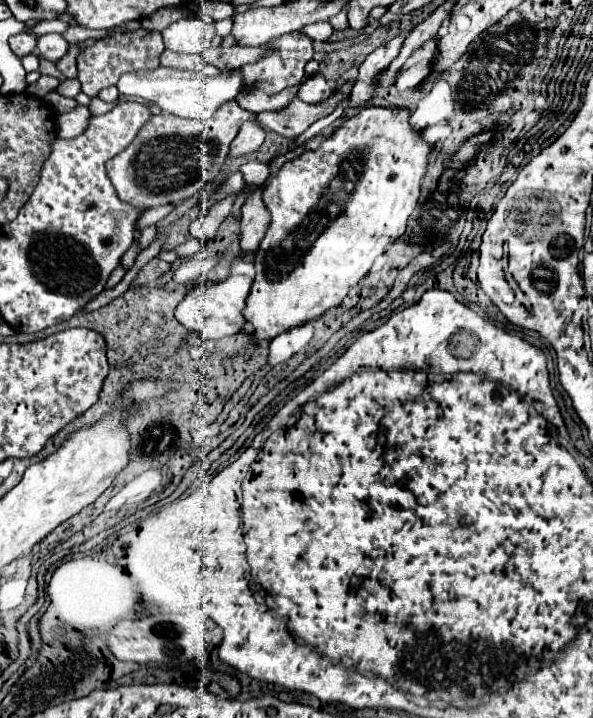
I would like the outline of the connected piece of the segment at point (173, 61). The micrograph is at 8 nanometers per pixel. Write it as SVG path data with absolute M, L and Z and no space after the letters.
M164 50L160 56L160 66L164 68L178 68L178 70L202 70L204 60L198 54L176 54L170 50Z

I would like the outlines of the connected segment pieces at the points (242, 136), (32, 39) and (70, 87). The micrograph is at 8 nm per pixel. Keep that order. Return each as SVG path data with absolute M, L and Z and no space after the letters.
M256 120L242 124L238 136L230 144L230 158L240 158L250 152L256 152L264 142L264 128Z
M26 32L16 34L16 36L10 38L10 48L12 48L12 52L16 56L22 58L22 56L26 56L26 54L30 54L30 52L36 50L36 36L26 34Z
M64 80L64 82L56 88L56 92L62 94L62 96L74 98L76 94L80 94L80 84L78 84L78 80Z

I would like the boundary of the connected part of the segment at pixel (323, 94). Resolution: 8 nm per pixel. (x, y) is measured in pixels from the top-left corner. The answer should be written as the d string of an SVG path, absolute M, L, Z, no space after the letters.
M314 74L302 84L302 88L298 92L298 98L302 102L308 102L308 104L318 104L322 100L328 100L332 94L334 94L334 88L324 80L324 76Z

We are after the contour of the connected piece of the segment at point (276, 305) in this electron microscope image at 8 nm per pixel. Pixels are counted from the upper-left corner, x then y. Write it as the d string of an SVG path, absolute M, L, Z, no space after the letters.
M376 106L362 108L354 118L346 120L342 124L342 128L338 128L334 132L334 136L326 138L318 150L304 152L304 154L284 162L280 172L272 180L268 180L268 184L264 188L264 202L266 202L266 208L268 208L268 212L272 216L272 222L268 226L268 232L266 232L264 240L260 242L258 254L254 258L256 278L252 282L252 290L250 290L250 296L246 300L246 308L244 308L246 322L250 322L254 326L254 332L252 332L252 338L250 338L252 344L260 344L264 340L272 340L274 336L278 336L278 334L282 334L282 332L286 332L290 328L296 328L300 324L306 324L310 320L316 320L326 310L330 310L334 306L340 306L340 302L344 300L348 290L352 286L356 286L368 274L368 270L374 264L376 256L380 256L388 244L392 244L396 238L400 238L406 232L406 222L408 222L408 216L412 214L412 210L416 208L416 202L418 202L418 196L420 196L420 184L422 184L424 172L428 168L428 156L432 152L430 146L426 146L422 142L420 132L414 132L410 128L408 118L410 118L408 110L394 112L390 108L376 108Z

